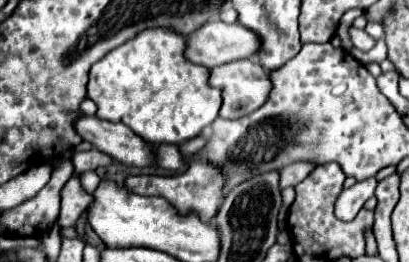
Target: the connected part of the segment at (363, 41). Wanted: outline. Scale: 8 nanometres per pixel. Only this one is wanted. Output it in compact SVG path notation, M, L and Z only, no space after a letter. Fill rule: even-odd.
M351 27L349 33L351 33L351 41L353 41L353 45L355 45L357 49L369 51L369 49L375 47L375 39L373 39L371 35L367 35L365 29L355 29L355 27Z

